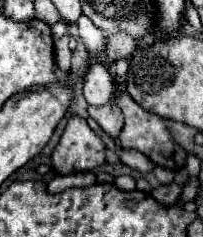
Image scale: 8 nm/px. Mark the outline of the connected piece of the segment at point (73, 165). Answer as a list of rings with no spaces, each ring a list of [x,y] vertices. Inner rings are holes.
[[[77,119],[77,125],[68,123],[51,155],[51,166],[57,175],[75,175],[93,171],[105,163],[105,145],[91,131],[85,119]]]

